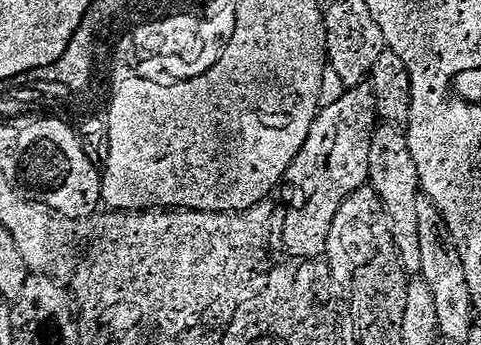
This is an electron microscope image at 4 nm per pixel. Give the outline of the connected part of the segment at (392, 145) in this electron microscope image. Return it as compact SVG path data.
M379 123L370 136L368 146L369 187L376 190L388 218L388 230L392 230L392 242L407 273L421 273L420 234L416 223L416 198L420 194L416 162L412 162L412 150L408 150L405 131L399 125Z

